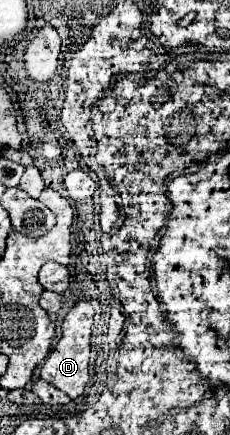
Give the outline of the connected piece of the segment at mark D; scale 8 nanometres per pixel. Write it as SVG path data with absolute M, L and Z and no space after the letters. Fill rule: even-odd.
M75 304L63 320L63 336L57 342L55 350L47 356L45 366L41 368L41 378L55 388L63 390L71 398L83 394L89 382L89 358L91 358L91 326L93 326L93 308L79 308Z

